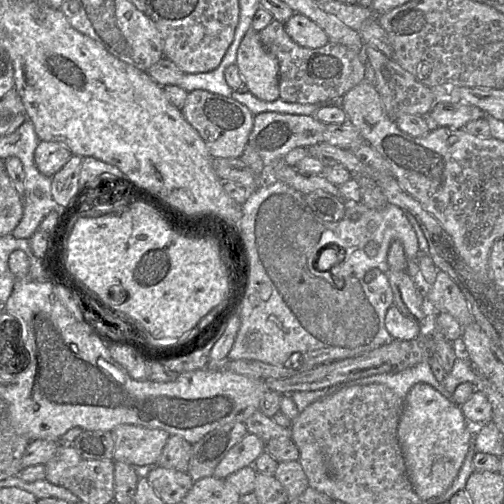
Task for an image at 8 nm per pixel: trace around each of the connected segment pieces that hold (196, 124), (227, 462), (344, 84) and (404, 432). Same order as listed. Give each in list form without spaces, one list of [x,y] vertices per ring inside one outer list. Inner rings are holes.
[[[205,90],[188,92],[181,112],[186,121],[198,132],[214,158],[240,158],[248,144],[254,115],[243,104]]]
[[[248,432],[218,463],[213,476],[225,479],[241,468],[253,466],[258,456],[265,451],[266,442],[257,435]]]
[[[274,19],[258,34],[263,47],[278,60],[279,96],[285,102],[318,104],[342,98],[365,79],[360,53],[350,47],[333,41],[317,49],[302,47],[287,34],[284,23]]]
[[[417,383],[406,395],[397,435],[408,478],[422,503],[432,501],[451,486],[471,444],[471,426],[460,406],[429,384]]]

